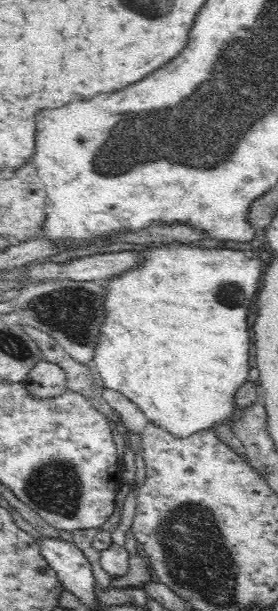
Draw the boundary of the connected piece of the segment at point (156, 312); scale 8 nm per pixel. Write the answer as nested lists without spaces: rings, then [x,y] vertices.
[[[175,242],[173,245],[153,245],[153,247],[147,247],[147,249],[141,251],[141,261],[135,267],[131,267],[125,273],[100,281],[103,288],[107,291],[104,299],[105,319],[103,319],[100,327],[94,356],[92,357],[92,365],[95,367],[95,372],[104,380],[107,388],[114,389],[137,403],[139,408],[145,412],[145,415],[151,421],[155,421],[154,425],[159,425],[160,429],[168,431],[174,437],[188,438],[190,435],[205,430],[217,429],[217,426],[221,425],[222,421],[231,416],[233,409],[237,409],[234,403],[234,395],[247,382],[247,377],[249,377],[249,369],[252,368],[249,366],[251,337],[249,336],[247,319],[249,319],[249,305],[257,299],[257,295],[251,301],[249,299],[245,301],[241,289],[235,287],[235,285],[229,285],[227,289],[223,289],[223,297],[219,293],[221,285],[225,283],[225,275],[231,277],[231,273],[233,273],[231,267],[237,267],[237,259],[239,259],[239,263],[243,263],[241,250],[231,251],[230,248],[205,248],[205,246],[199,246],[195,243],[184,244],[181,242]]]

